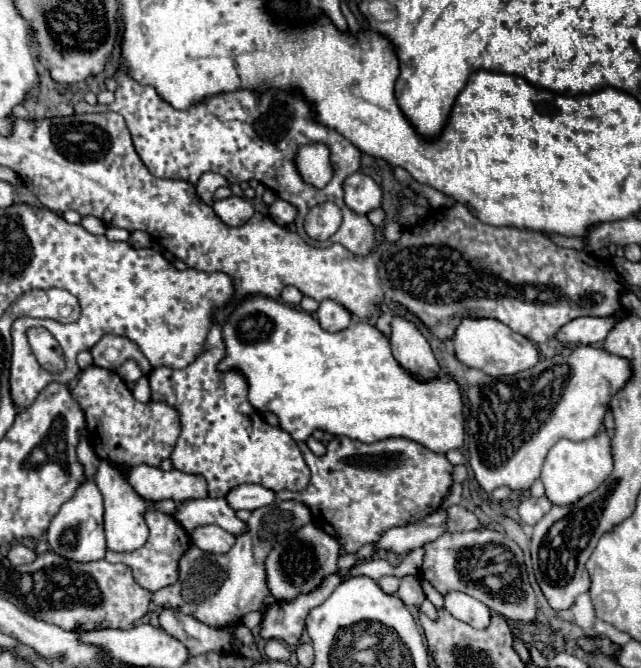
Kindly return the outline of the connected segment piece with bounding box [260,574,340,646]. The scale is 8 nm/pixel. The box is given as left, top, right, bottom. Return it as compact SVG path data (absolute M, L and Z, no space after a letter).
M328 576L328 580L324 580L324 584L320 588L316 588L316 592L310 592L308 596L298 596L294 602L276 602L272 604L262 620L262 628L260 628L260 636L264 640L276 638L282 640L290 646L298 644L298 638L302 636L304 630L304 620L308 616L308 612L316 606L320 606L332 592L334 588L340 584L340 576Z

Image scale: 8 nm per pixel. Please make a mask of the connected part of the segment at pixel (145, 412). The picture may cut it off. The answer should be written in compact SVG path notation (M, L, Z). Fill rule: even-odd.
M96 364L82 370L70 394L86 416L88 442L100 460L106 460L126 472L126 468L140 464L160 468L160 462L170 458L180 436L180 422L176 420L176 410L168 408L168 404L136 402L124 380L116 372L100 368Z

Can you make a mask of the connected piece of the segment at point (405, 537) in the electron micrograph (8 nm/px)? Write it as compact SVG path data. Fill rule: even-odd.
M436 510L432 516L426 516L420 522L406 524L400 528L390 528L388 532L384 532L380 542L376 542L376 548L396 554L406 554L414 548L424 546L426 542L436 540L444 532L446 532L446 512Z

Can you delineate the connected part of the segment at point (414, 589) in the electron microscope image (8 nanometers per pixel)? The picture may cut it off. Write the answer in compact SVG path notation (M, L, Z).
M404 576L402 578L402 584L398 588L398 598L404 602L404 604L414 604L414 606L420 606L424 602L424 592L420 588L420 580L416 576Z

